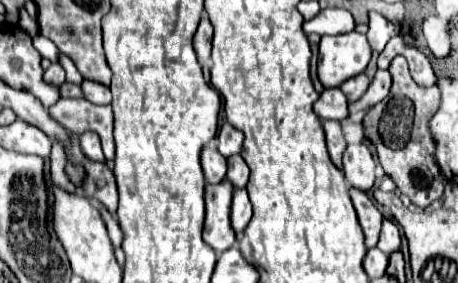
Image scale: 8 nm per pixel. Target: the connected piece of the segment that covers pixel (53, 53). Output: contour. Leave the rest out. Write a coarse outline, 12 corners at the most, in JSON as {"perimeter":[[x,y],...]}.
{"perimeter":[[37,34],[33,46],[43,58],[59,62],[59,48],[49,38]]}

